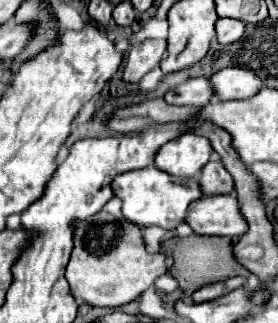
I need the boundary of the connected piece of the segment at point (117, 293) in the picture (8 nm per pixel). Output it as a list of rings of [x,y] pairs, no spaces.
[[[84,221],[78,223],[74,233],[74,249],[66,269],[66,279],[74,297],[82,297],[86,303],[98,307],[120,307],[134,301],[166,271],[166,255],[148,253],[142,231],[132,221]]]

